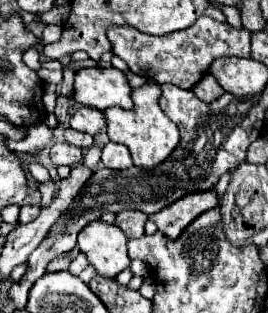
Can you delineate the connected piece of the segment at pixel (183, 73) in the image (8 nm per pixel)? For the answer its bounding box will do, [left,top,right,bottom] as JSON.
[108,17,250,89]

